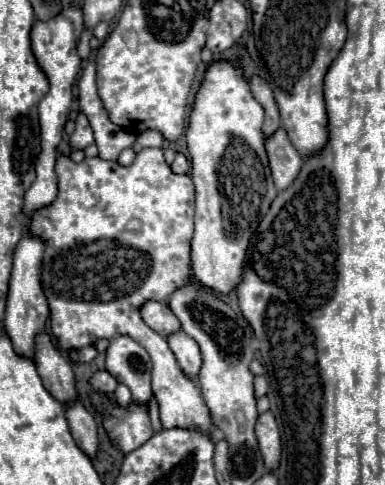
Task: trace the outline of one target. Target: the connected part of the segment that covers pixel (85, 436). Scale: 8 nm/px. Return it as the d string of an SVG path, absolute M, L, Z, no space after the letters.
M76 399L72 405L66 407L66 419L72 431L72 437L80 445L80 449L94 457L98 451L98 433L96 433L96 423L90 411L84 407L80 399Z

